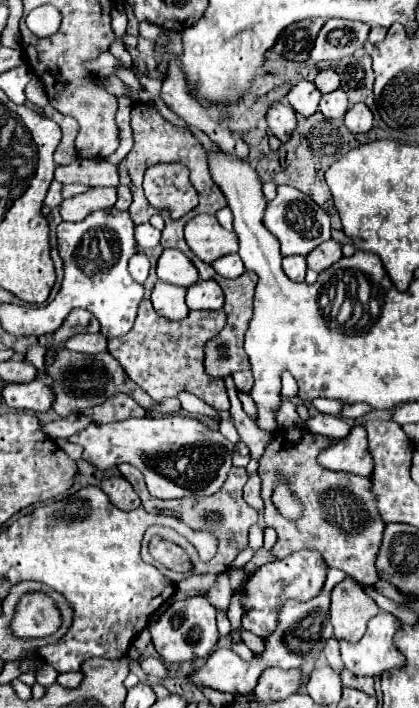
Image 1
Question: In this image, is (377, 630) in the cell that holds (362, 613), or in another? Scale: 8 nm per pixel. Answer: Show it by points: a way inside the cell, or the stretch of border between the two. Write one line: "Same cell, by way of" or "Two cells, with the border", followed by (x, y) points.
Two cells, with the border (340, 641), (357, 644), (365, 635), (369, 620), (379, 613)

